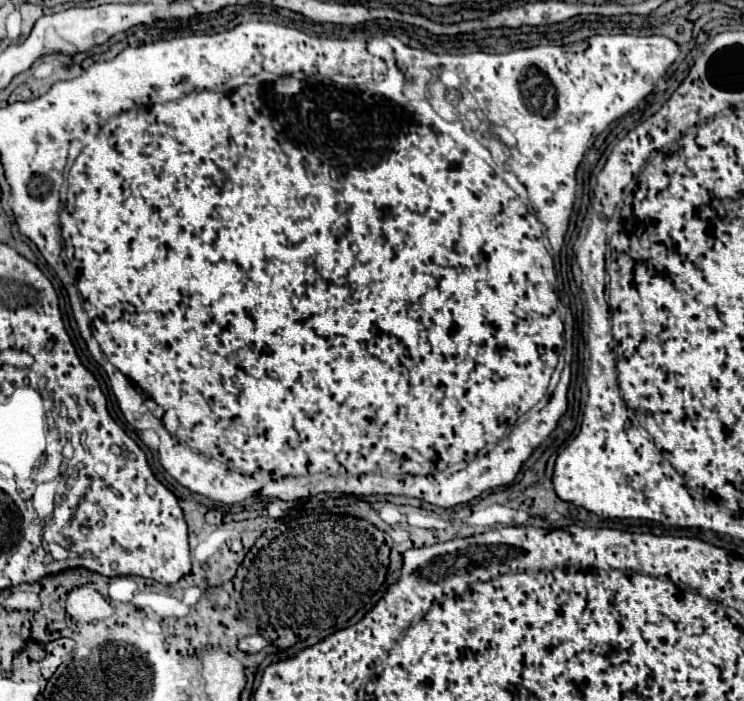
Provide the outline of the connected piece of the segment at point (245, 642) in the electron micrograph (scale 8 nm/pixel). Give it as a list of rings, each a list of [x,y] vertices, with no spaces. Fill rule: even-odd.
[[[248,635],[248,637],[242,637],[238,641],[238,649],[244,651],[244,653],[258,653],[262,651],[266,645],[270,645],[268,639],[264,639],[262,635]]]

